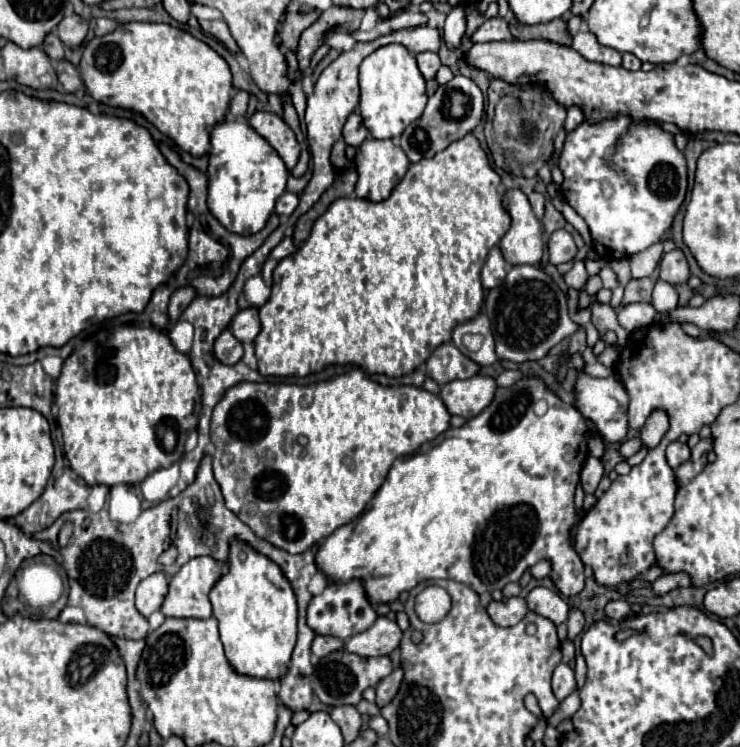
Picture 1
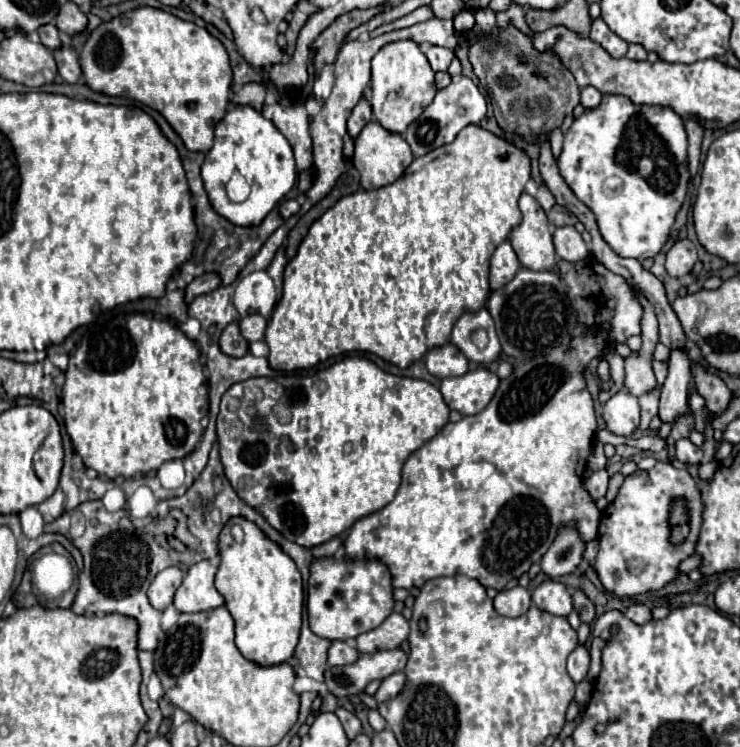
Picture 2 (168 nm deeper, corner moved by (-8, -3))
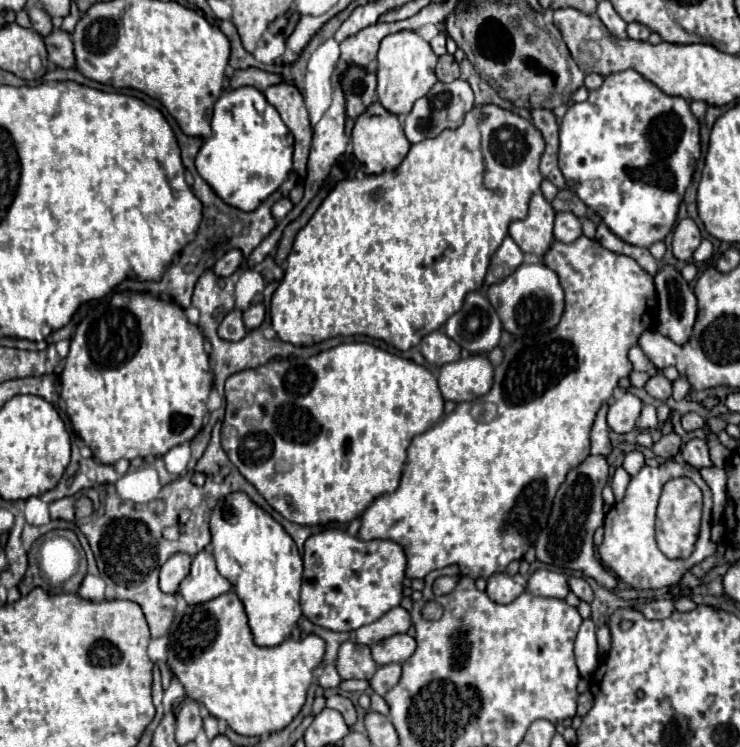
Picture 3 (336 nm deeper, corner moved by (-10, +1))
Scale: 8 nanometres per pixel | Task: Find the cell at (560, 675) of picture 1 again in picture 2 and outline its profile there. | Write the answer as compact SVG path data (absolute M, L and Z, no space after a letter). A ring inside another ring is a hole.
M576 646L576 650L568 656L568 676L578 684L586 678L588 674L588 664L590 664L590 654L586 650L586 646Z

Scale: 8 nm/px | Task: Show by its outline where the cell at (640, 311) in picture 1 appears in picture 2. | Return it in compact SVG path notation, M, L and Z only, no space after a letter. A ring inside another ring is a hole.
M592 254L580 262L580 264L570 264L570 262L564 262L560 260L558 262L560 266L560 272L562 272L562 280L570 286L570 296L574 300L574 308L578 312L578 326L574 328L574 340L570 342L570 346L566 344L560 344L558 348L552 348L546 356L538 356L530 362L516 362L514 364L514 372L510 378L502 380L492 402L476 416L464 416L462 420L458 422L448 422L440 432L438 436L434 436L432 440L428 440L420 450L416 450L404 464L402 468L402 484L396 492L396 498L384 506L382 510L366 516L366 518L360 518L348 538L344 540L344 550L346 550L346 560L380 560L388 566L390 574L392 574L392 588L422 588L426 580L432 580L432 578L440 578L440 576L456 576L456 574L464 574L468 578L474 578L474 580L480 580L482 586L490 586L490 588L496 588L498 592L504 590L504 586L508 584L508 580L512 578L520 578L524 572L528 572L528 568L534 564L534 562L540 562L540 558L548 552L548 548L552 546L552 542L556 540L560 528L564 526L570 526L570 528L576 528L578 536L582 538L582 542L590 542L596 538L598 534L598 524L600 524L600 510L596 508L594 500L590 498L588 490L584 488L582 484L582 474L586 470L586 460L590 456L590 448L592 448L592 442L594 442L594 434L598 430L598 422L594 418L594 406L592 406L592 398L586 390L586 382L582 378L582 368L590 364L592 358L596 358L600 352L604 352L610 342L608 342L608 336L602 332L602 322L610 322L612 324L612 338L616 342L626 342L628 336L632 334L640 334L640 318L642 318L642 306L638 304L638 300L634 300L634 292L632 292L631 286L626 282L622 276L616 276L612 274L610 270L602 268L602 264L598 264ZM582 328L588 328L590 332L594 332L596 336L590 336L590 338L584 338L580 332Z

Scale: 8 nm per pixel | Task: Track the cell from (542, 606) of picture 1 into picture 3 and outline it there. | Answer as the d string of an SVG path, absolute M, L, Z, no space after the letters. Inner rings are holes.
M540 568L530 574L528 578L528 592L534 596L548 596L548 598L566 598L568 594L568 578L564 574Z

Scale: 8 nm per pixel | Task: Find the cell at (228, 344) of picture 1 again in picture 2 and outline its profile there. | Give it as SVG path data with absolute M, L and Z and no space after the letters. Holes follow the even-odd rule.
M236 322L228 324L224 328L224 332L220 336L220 350L232 358L242 358L248 354L248 342L242 338Z

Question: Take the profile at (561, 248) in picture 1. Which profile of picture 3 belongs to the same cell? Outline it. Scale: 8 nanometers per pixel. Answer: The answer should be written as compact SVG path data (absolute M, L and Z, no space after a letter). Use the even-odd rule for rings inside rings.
M558 212L554 218L554 238L560 242L572 242L582 236L580 220L572 212Z

